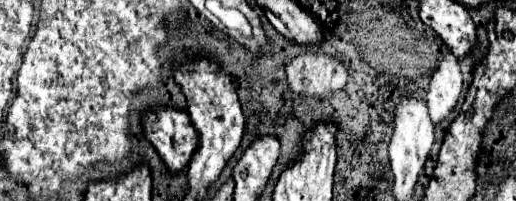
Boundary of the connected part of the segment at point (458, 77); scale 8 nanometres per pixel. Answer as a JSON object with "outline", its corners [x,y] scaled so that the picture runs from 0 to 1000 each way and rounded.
{"outline":[[[868,264],[841,353],[826,473],[826,522],[841,622],[857,612],[864,572],[880,552],[880,532],[891,502],[891,463],[895,463],[895,363],[888,333],[888,294],[876,264]]]}

